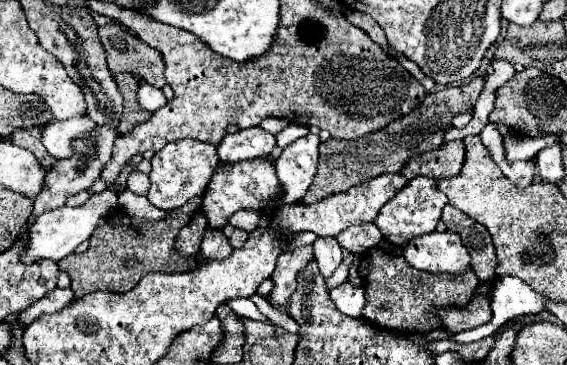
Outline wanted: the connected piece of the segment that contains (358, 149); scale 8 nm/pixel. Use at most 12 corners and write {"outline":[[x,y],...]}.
{"outline":[[486,78],[430,92],[420,108],[358,140],[322,142],[302,202],[380,174],[442,146]]}

